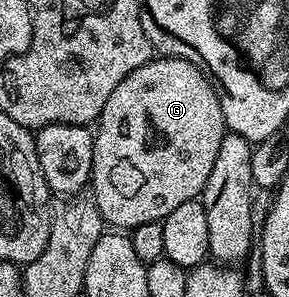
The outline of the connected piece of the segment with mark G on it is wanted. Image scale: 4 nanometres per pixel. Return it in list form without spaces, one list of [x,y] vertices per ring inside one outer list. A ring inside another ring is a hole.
[[[160,55],[151,61],[147,61],[147,63],[135,69],[130,75],[126,75],[126,79],[122,79],[122,83],[118,83],[118,87],[114,87],[114,95],[110,95],[110,99],[106,99],[106,107],[100,112],[100,116],[95,122],[92,139],[90,193],[91,196],[96,198],[96,206],[100,214],[104,216],[105,222],[117,230],[131,231],[142,223],[163,221],[164,218],[170,215],[170,211],[174,211],[174,207],[178,207],[181,203],[186,203],[187,201],[197,200],[206,187],[210,169],[214,166],[214,159],[217,158],[218,149],[222,144],[225,132],[224,116],[222,115],[222,107],[218,103],[216,88],[209,81],[207,73],[194,63],[190,63],[186,59]]]

